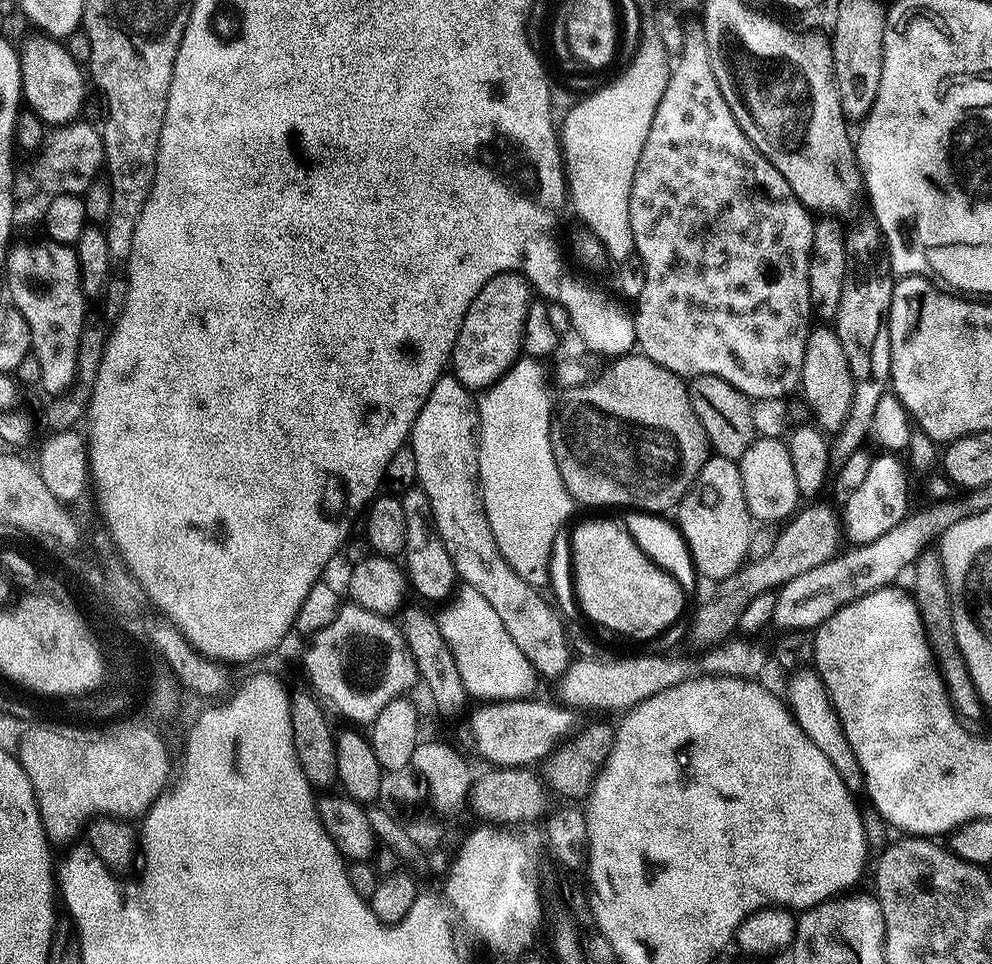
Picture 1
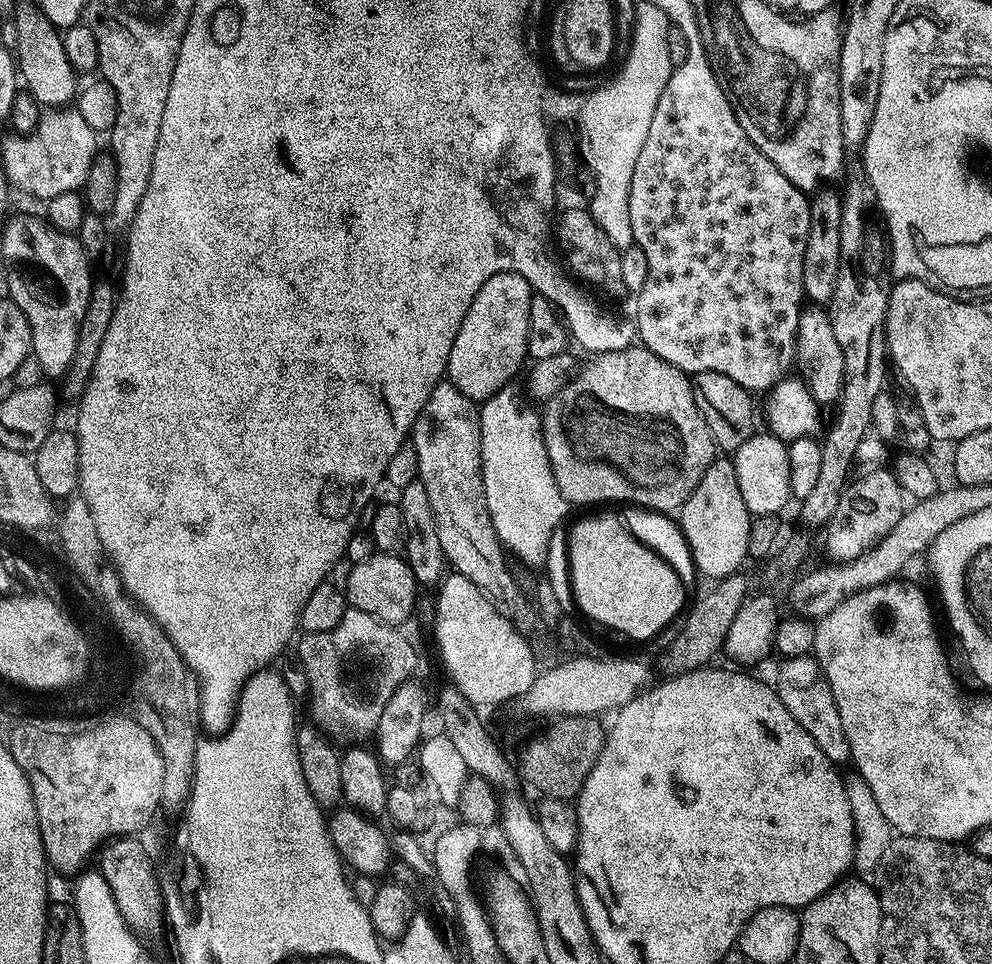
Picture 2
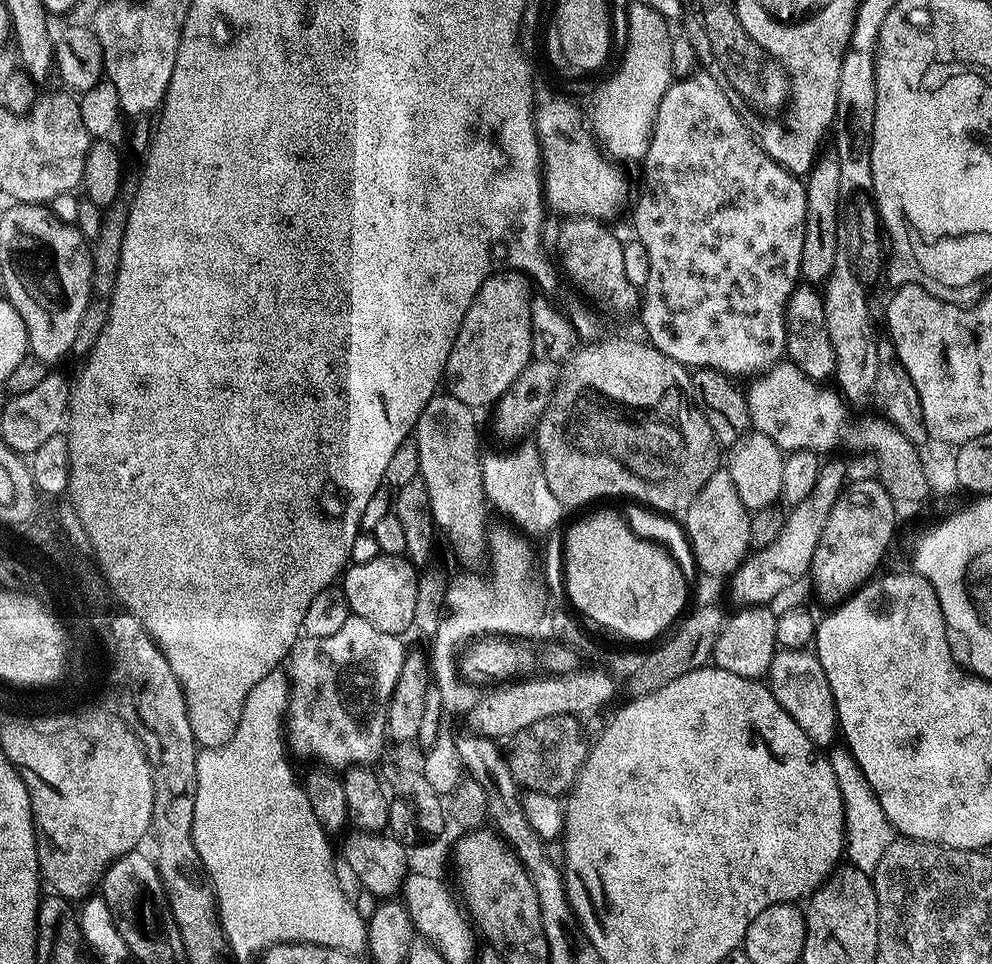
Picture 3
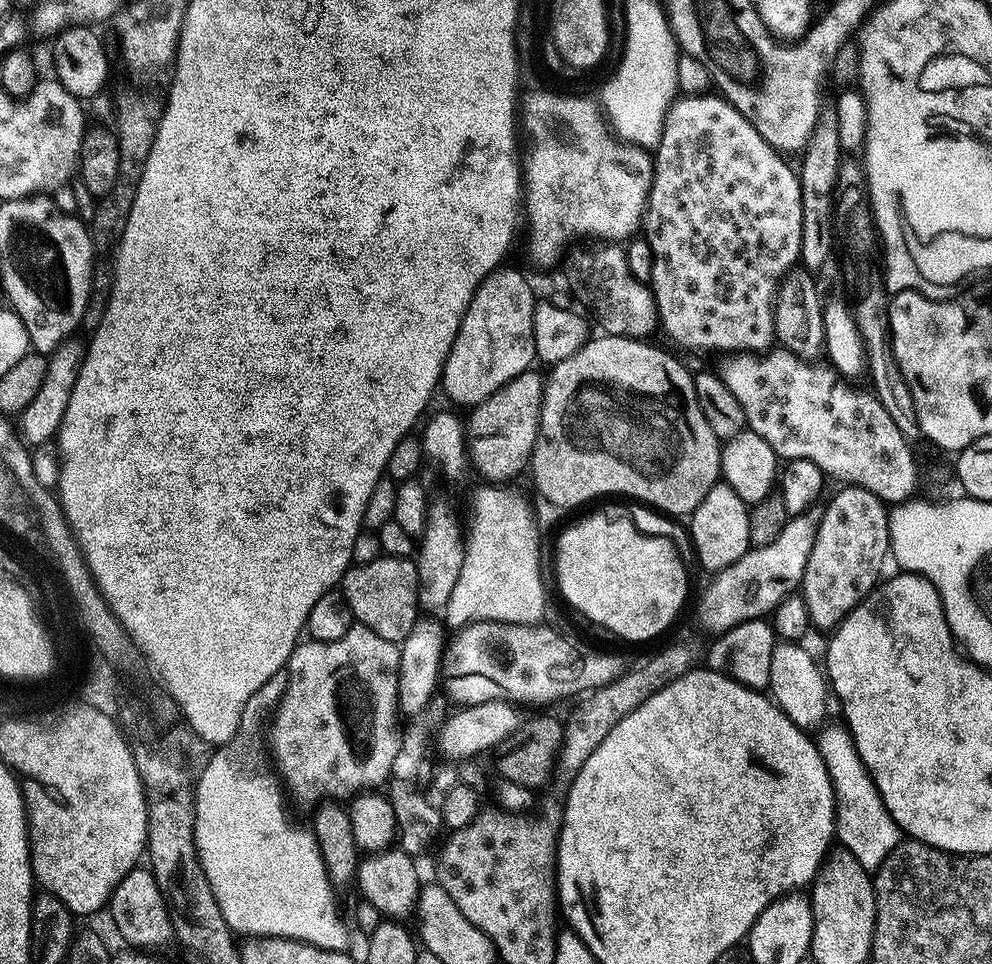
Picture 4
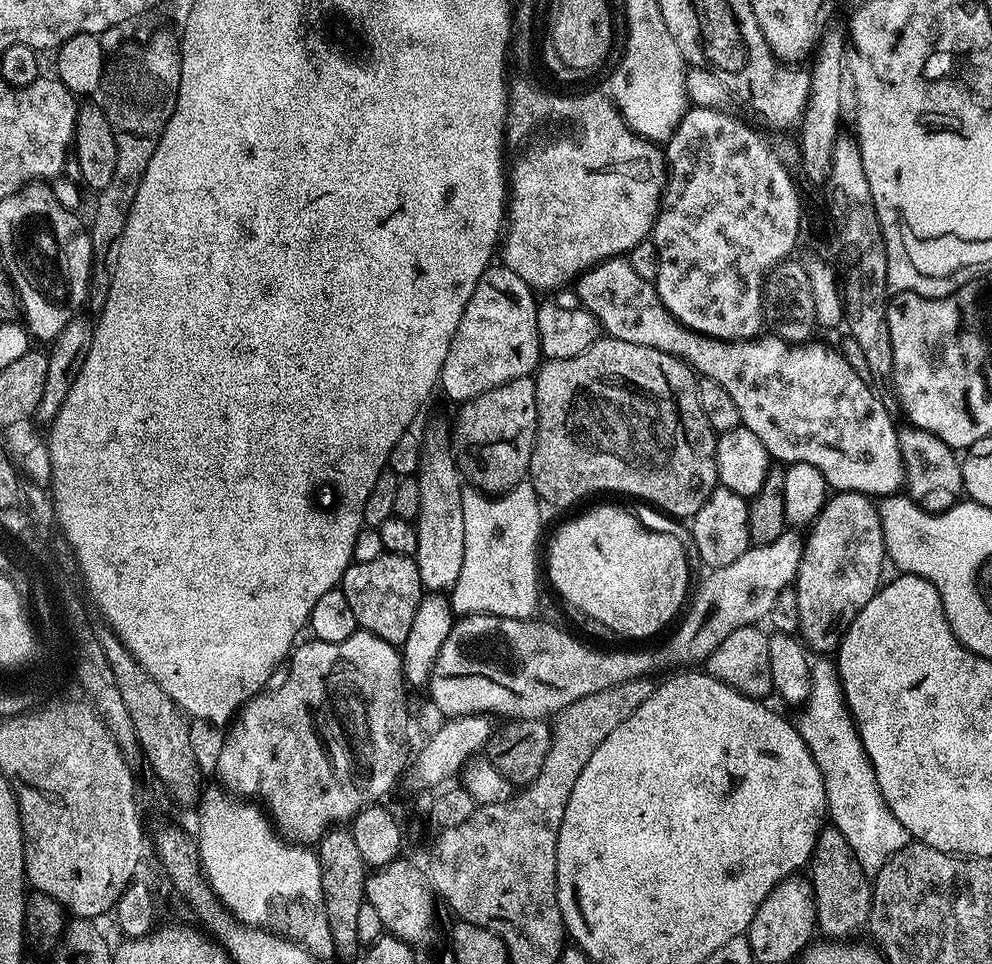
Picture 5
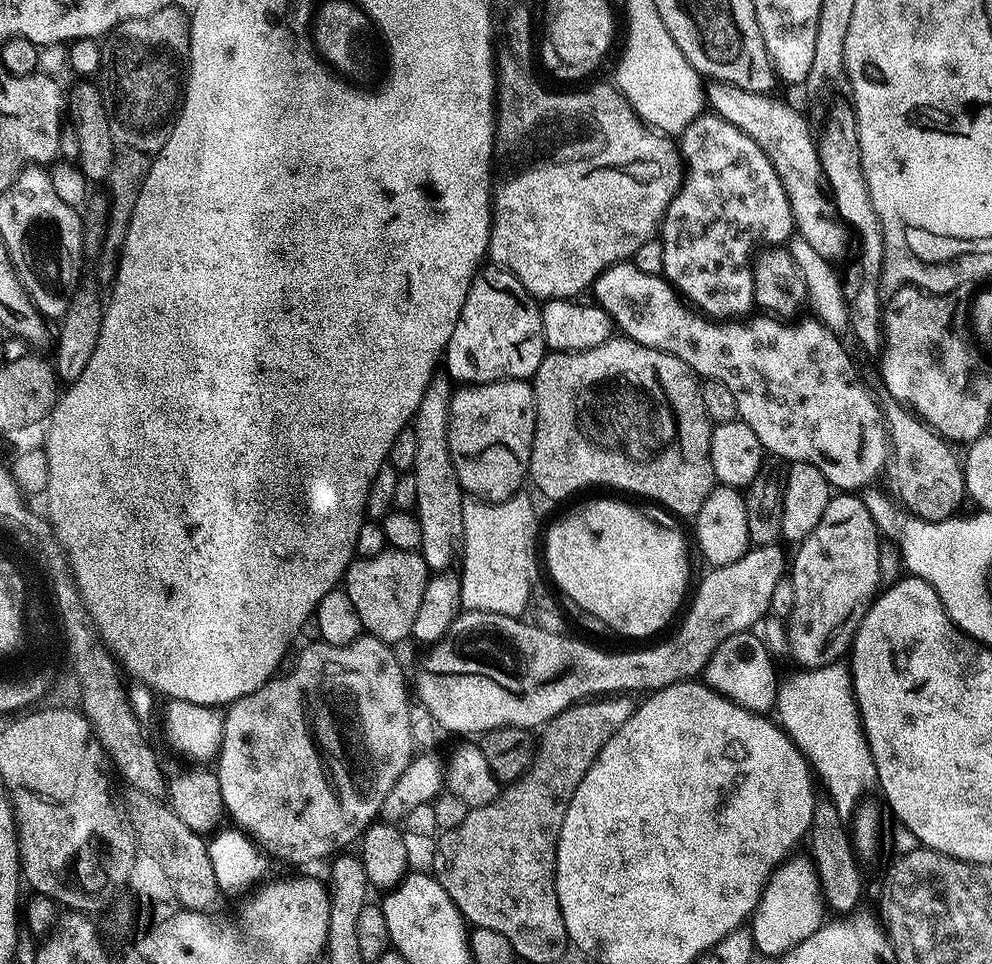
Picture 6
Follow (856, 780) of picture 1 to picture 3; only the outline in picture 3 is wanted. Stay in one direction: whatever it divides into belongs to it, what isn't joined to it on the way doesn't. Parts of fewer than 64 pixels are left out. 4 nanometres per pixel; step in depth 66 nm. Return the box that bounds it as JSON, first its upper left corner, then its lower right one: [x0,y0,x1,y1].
[768,650,839,750]

